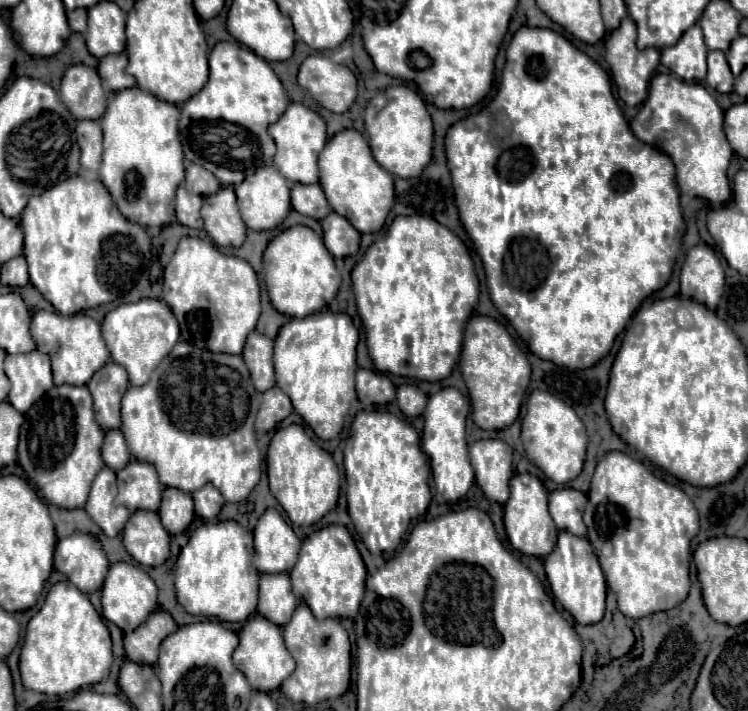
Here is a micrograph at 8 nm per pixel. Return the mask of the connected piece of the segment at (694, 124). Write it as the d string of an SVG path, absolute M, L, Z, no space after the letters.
M656 74L650 82L650 94L640 112L632 118L632 132L646 144L672 158L676 166L676 186L690 196L710 202L730 200L730 182L726 176L732 148L722 128L724 112L704 90L702 84L688 84L672 74Z

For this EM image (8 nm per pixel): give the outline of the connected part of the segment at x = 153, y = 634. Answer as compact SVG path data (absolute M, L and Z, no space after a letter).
M156 610L150 614L146 624L140 624L134 632L124 636L124 650L126 658L138 664L154 664L158 660L158 646L160 642L178 630L178 624L172 616L164 610Z

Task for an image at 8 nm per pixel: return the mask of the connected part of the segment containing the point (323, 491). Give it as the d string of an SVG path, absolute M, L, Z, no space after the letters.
M292 424L288 428L280 428L274 434L268 446L266 466L270 492L296 526L310 526L336 506L340 494L338 466L334 464L332 456L306 434L302 426Z

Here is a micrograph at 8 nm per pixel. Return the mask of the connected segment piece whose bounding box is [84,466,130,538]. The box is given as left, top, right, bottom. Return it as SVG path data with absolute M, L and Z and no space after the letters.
M104 466L92 482L84 510L108 538L118 536L126 520L130 518L130 510L126 506L118 506L114 498L116 498L116 474L108 466Z

